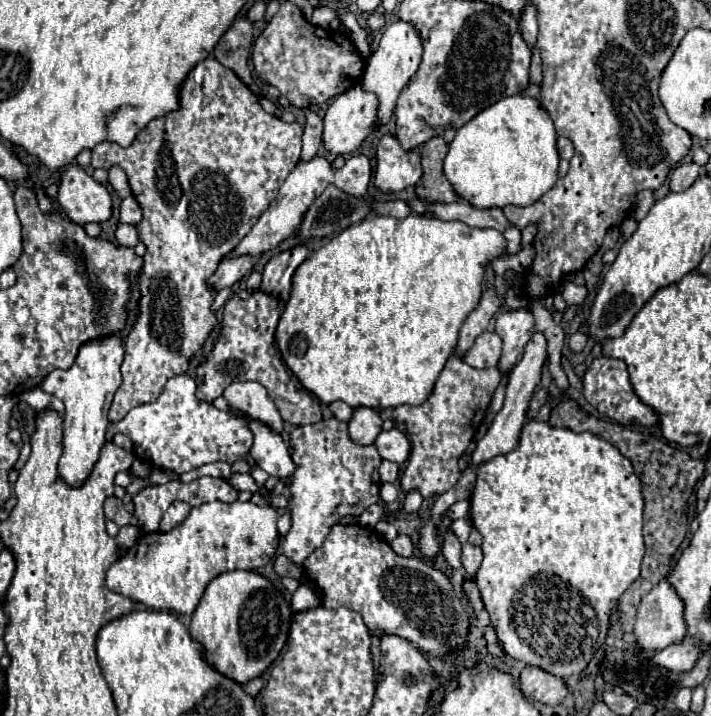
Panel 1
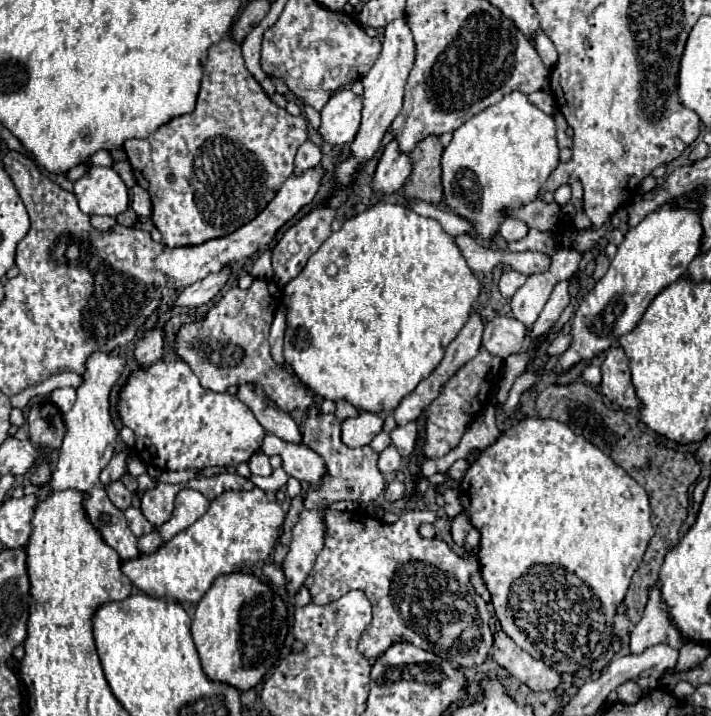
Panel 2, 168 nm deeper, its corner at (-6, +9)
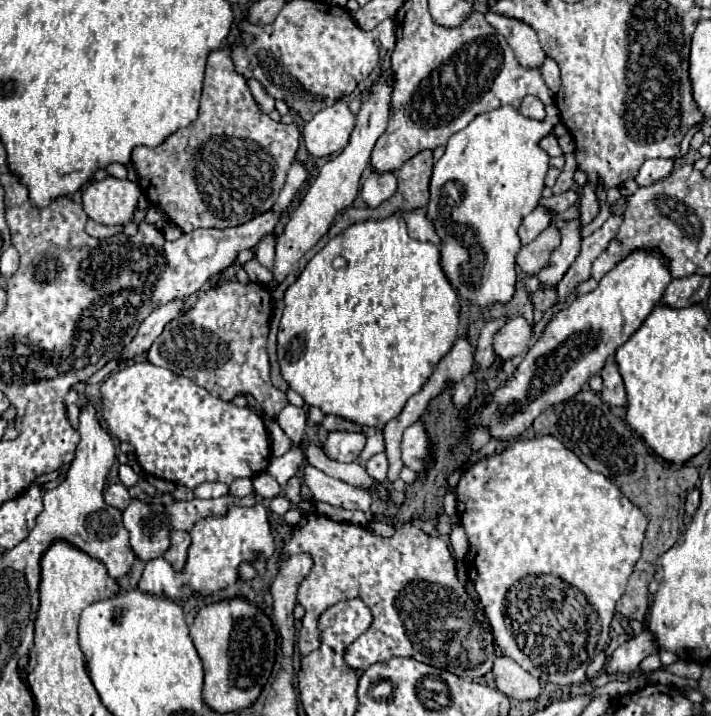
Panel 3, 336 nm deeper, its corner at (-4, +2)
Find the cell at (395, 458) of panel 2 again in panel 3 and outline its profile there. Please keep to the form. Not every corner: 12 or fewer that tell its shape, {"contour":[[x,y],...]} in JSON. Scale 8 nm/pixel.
{"contour":[[376,453],[366,471],[376,481],[386,481],[386,453]]}

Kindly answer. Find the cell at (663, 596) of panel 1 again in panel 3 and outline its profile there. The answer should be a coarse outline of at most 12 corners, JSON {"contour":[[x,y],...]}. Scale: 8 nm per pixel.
{"contour":[[642,631],[608,659],[606,673],[632,673],[658,649]]}

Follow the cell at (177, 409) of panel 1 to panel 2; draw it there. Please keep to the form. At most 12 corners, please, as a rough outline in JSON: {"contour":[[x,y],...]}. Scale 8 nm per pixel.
{"contour":[[182,360],[134,370],[118,416],[158,470],[236,466],[266,434]]}

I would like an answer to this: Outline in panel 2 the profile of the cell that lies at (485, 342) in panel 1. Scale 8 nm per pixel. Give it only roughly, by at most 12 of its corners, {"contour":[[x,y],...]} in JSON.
{"contour":[[496,316],[482,348],[504,360],[522,350],[526,326]]}

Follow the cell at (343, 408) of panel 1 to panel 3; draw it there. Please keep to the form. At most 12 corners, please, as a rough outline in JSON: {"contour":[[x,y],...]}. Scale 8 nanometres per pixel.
{"contour":[[326,415],[322,427],[326,431],[362,431],[358,423],[336,415]]}

